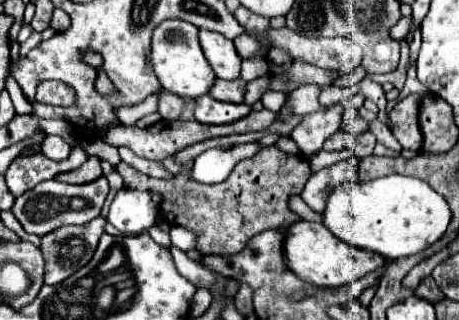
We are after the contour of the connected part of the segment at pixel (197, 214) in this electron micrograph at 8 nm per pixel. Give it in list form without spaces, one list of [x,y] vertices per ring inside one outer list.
[[[274,145],[262,147],[250,159],[242,159],[234,167],[230,177],[218,185],[202,185],[192,181],[190,169],[192,165],[184,167],[184,171],[172,179],[152,179],[122,161],[116,165],[116,171],[122,175],[128,189],[158,191],[162,195],[162,215],[168,223],[182,225],[194,231],[198,235],[196,249],[202,255],[240,253],[254,235],[300,219],[294,211],[290,211],[288,197],[298,195],[312,175],[308,159],[298,155],[286,155]]]

